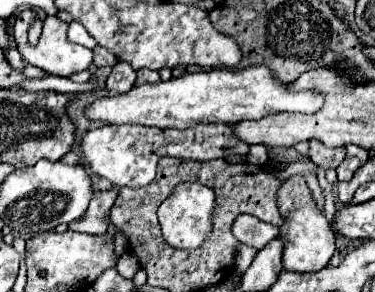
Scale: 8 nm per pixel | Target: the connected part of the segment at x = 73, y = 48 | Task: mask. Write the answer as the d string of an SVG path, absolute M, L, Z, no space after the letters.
M45 17L43 33L35 47L17 47L21 57L49 75L69 77L85 71L93 61L93 51L67 39L67 23L57 17Z

